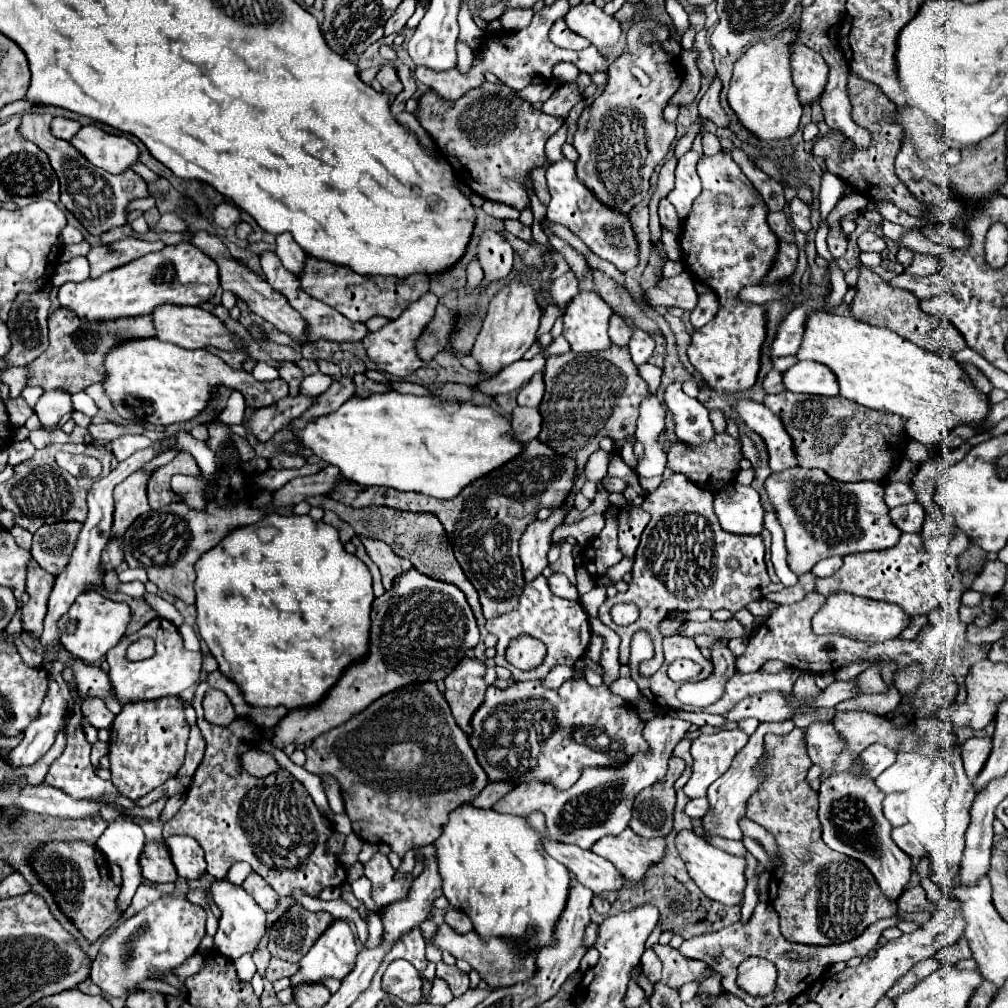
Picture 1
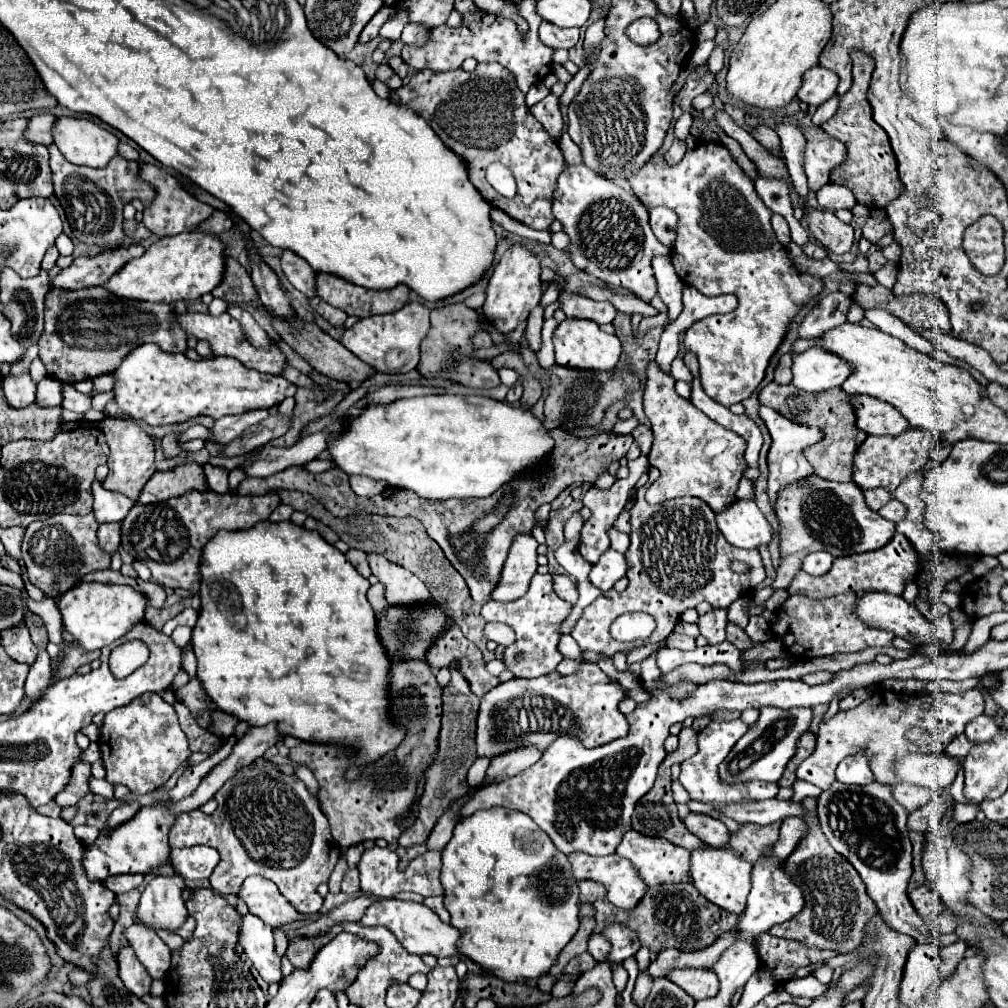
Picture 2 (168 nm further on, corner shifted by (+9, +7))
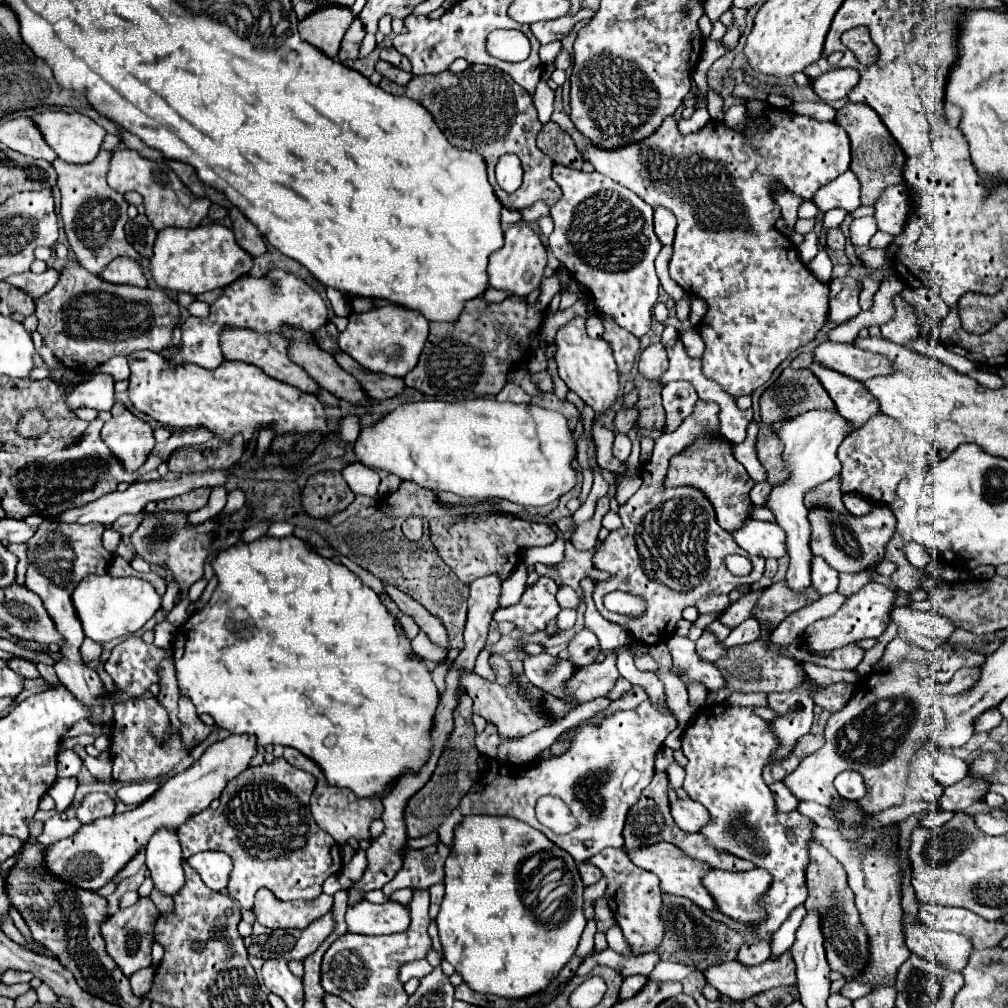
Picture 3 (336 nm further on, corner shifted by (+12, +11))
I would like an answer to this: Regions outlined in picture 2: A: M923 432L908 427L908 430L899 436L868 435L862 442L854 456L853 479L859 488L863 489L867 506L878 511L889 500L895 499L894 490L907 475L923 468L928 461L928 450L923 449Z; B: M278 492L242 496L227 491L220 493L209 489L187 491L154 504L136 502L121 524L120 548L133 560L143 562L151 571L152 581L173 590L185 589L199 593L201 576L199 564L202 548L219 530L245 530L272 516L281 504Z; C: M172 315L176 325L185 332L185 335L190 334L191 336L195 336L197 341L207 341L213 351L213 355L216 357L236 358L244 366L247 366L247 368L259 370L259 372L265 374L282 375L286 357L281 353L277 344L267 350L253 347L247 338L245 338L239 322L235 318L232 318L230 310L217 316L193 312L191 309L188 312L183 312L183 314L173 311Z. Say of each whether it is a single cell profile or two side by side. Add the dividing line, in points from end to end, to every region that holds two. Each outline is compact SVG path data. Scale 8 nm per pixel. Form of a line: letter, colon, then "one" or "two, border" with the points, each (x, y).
A: two, border (864, 491), (871, 487), (882, 486), (887, 487), (893, 492)
B: one
C: one

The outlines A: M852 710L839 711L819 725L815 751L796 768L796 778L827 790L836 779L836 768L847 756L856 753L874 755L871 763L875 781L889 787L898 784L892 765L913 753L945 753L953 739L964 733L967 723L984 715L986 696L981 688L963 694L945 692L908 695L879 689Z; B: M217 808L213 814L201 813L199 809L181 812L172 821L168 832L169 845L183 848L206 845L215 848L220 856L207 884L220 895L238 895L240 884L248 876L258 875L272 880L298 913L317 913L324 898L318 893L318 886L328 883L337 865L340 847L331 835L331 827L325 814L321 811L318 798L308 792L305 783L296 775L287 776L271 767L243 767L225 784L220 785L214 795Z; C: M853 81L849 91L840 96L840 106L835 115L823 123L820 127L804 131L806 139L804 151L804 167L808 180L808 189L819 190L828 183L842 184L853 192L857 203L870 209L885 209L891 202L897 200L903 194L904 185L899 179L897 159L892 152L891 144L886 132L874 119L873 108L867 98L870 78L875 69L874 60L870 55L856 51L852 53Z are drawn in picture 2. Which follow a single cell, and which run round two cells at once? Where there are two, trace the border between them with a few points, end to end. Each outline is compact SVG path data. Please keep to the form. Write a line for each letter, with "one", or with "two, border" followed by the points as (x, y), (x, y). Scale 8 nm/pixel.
A: one
B: one
C: two, border (820, 126), (823, 131), (838, 139), (845, 148), (842, 161), (829, 174), (830, 182)

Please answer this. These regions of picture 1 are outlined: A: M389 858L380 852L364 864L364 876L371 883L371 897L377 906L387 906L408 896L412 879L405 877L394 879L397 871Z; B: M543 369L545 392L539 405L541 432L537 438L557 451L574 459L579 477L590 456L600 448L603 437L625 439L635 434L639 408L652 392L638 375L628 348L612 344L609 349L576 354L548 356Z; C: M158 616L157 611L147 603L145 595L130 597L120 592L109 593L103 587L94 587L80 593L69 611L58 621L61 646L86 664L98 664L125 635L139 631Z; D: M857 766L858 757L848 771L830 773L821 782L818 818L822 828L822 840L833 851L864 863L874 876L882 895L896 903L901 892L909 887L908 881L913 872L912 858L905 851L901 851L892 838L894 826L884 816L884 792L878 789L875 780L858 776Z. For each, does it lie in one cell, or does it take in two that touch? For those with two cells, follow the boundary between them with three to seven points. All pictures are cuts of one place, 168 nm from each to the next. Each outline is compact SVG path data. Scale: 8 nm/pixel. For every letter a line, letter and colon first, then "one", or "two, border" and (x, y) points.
A: one
B: one
C: two, border (93, 589), (116, 601), (123, 601), (129, 607), (130, 620), (127, 624), (126, 634)
D: one

